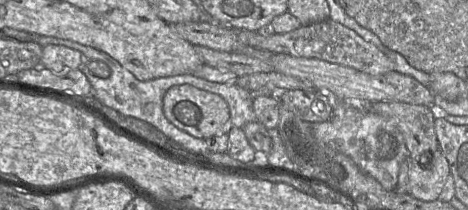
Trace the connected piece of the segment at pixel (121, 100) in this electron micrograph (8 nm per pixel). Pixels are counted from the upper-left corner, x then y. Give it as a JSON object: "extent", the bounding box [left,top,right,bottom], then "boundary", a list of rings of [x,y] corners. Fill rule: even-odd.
{"extent":[33,34,210,155],"boundary":[[[34,34],[33,42],[38,43],[42,47],[47,45],[63,45],[65,47],[79,51],[84,56],[85,60],[99,60],[104,62],[111,70],[111,75],[107,79],[101,79],[93,75],[88,68],[88,64],[82,64],[79,68],[90,82],[93,89],[93,97],[95,99],[97,99],[104,106],[117,111],[123,116],[133,117],[151,124],[160,130],[164,135],[174,140],[186,149],[201,153],[203,155],[210,152],[204,139],[195,138],[180,130],[167,120],[163,112],[163,98],[165,93],[171,87],[187,84],[187,80],[190,81],[190,79],[193,79],[193,74],[163,77],[150,81],[140,81],[134,77],[131,72],[121,66],[113,57],[93,47],[82,45],[67,39],[60,39],[37,34]]]}

